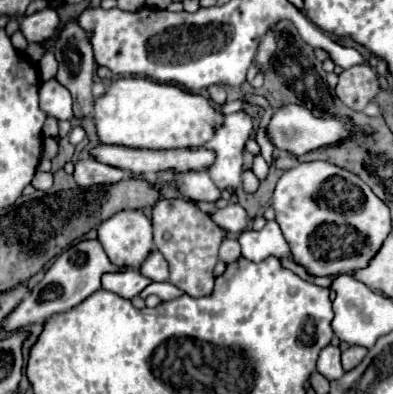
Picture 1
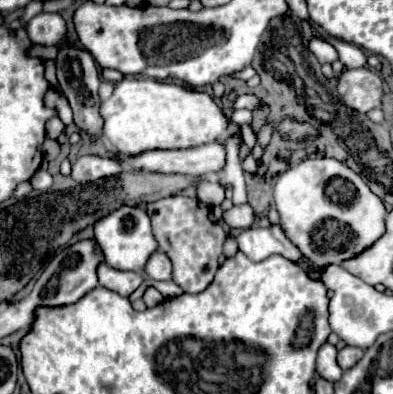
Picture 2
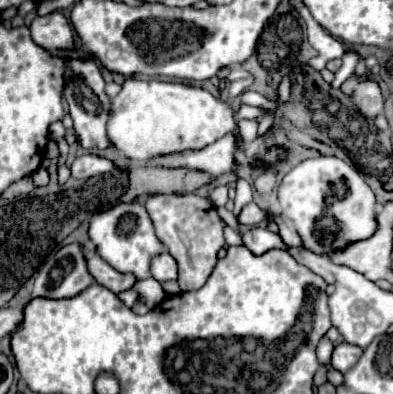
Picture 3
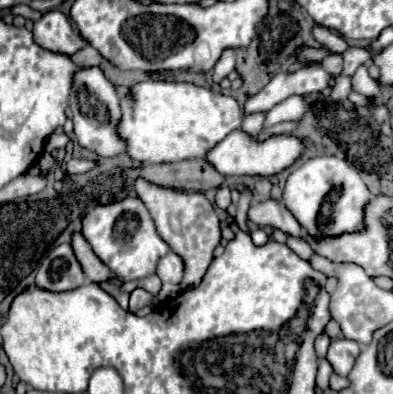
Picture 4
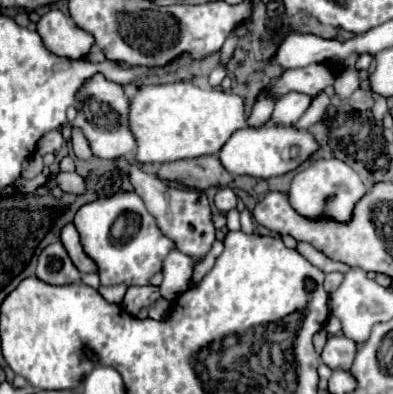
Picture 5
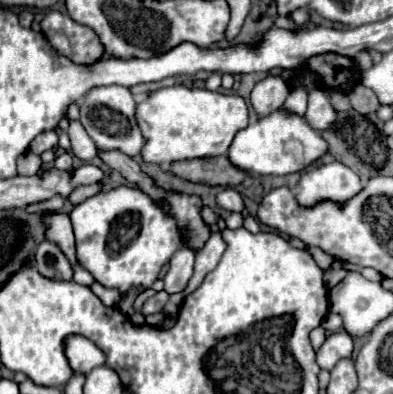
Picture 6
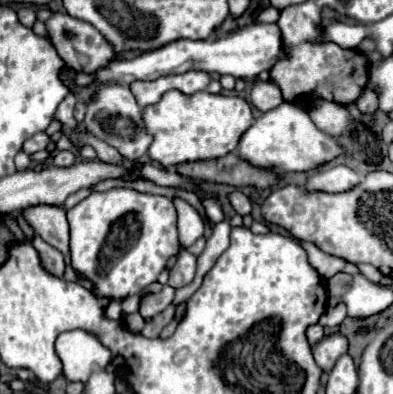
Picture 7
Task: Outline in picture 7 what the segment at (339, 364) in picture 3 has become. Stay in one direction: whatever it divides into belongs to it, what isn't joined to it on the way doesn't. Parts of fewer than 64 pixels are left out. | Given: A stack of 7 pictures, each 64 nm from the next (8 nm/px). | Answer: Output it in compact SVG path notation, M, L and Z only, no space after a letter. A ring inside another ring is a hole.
M332 334L332 336L326 336L322 342L318 342L314 346L314 360L316 364L324 370L324 372L330 372L336 364L336 360L348 352L348 338L342 336L342 334Z

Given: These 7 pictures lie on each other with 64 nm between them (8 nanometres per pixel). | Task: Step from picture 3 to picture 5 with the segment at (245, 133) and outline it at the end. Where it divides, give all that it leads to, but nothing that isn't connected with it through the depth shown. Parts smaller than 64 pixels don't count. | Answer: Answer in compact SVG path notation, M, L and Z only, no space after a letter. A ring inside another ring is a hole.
M260 98L260 100L254 104L254 108L252 108L250 116L248 116L248 126L258 128L258 126L266 124L268 118L270 118L270 114L272 114L272 108L274 108L274 100L270 100L270 98Z

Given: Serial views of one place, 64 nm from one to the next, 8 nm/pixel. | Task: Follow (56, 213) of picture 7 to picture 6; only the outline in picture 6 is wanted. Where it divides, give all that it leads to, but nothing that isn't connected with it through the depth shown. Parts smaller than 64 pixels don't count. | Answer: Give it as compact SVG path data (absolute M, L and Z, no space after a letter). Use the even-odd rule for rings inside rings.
M54 214L54 216L46 218L46 224L48 224L46 238L60 246L60 250L66 254L66 258L70 260L72 266L78 266L78 260L76 260L76 240L74 240L70 218L66 214Z

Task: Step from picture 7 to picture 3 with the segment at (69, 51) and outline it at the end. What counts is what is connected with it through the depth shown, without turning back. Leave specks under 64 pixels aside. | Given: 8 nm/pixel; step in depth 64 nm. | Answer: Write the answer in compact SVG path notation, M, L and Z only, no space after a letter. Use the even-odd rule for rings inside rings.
M52 12L46 16L36 16L30 24L32 40L46 50L70 50L74 44L72 28L68 20L60 12Z

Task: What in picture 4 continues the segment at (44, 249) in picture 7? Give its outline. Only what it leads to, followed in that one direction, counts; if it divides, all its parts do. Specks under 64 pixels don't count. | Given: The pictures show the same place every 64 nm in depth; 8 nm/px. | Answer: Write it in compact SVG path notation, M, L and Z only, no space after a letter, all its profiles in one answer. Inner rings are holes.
M60 244L52 248L38 266L36 288L48 292L68 292L80 288L86 282L86 276L72 252L72 244Z

